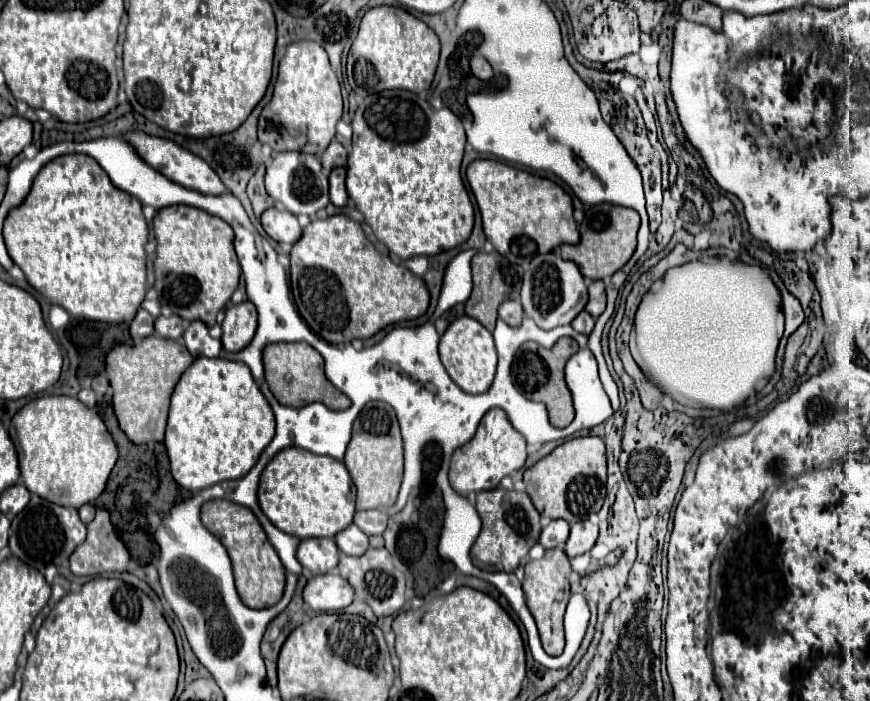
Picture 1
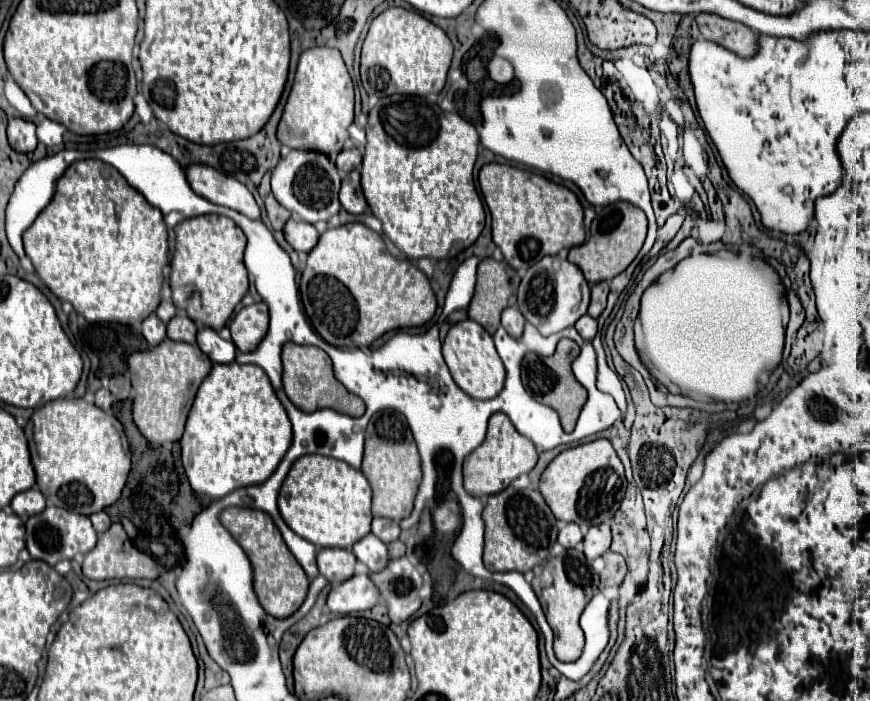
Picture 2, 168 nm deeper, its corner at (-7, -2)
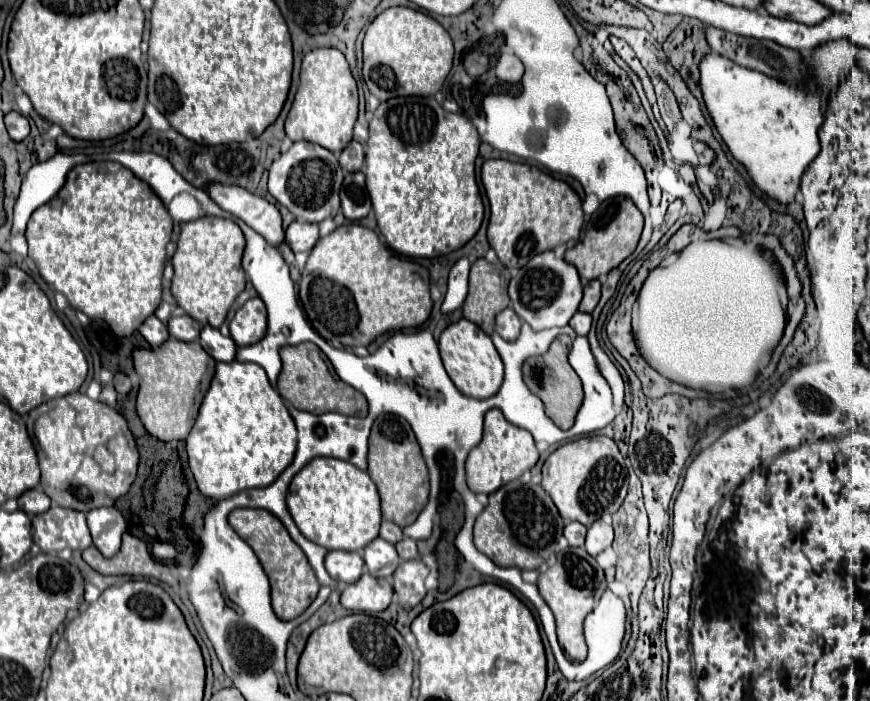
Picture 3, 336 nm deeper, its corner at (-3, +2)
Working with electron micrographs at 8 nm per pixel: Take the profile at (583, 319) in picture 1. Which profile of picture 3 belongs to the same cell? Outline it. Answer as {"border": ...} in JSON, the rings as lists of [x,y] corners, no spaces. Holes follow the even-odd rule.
{"border":[[[585,312],[573,314],[569,326],[571,326],[579,336],[587,336],[587,332],[589,332],[589,328],[591,328],[591,314],[585,314]]]}

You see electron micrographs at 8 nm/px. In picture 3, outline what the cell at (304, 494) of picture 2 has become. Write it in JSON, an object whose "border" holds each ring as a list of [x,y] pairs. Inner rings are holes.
{"border":[[[319,456],[305,464],[289,484],[287,508],[301,534],[327,550],[363,550],[365,544],[379,536],[377,488],[365,470],[345,460]]]}

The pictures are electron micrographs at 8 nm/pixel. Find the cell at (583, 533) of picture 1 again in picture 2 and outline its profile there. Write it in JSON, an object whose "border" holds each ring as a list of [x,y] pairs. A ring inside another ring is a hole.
{"border":[[[599,524],[599,526],[591,526],[585,540],[585,556],[587,560],[595,560],[601,554],[605,554],[611,546],[611,528],[607,524]]]}

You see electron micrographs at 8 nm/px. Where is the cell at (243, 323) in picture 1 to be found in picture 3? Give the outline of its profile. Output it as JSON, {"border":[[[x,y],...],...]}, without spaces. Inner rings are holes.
{"border":[[[261,298],[247,300],[229,322],[231,338],[237,346],[249,346],[259,342],[267,330],[267,312]]]}

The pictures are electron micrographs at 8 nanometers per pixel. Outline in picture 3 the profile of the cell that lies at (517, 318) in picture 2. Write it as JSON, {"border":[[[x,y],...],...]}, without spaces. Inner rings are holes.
{"border":[[[505,308],[503,312],[497,314],[497,328],[495,328],[501,338],[513,342],[517,340],[519,336],[519,330],[521,330],[521,322],[519,322],[519,316],[513,312],[513,308]]]}

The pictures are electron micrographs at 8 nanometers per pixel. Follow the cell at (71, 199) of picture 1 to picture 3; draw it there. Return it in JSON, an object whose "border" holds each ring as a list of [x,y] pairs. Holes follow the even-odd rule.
{"border":[[[87,162],[87,164],[79,164],[79,166],[71,168],[65,184],[57,192],[57,196],[33,212],[33,216],[27,224],[27,244],[29,244],[29,258],[35,262],[41,278],[47,284],[51,284],[55,288],[55,292],[63,294],[75,310],[81,310],[89,318],[101,318],[101,320],[109,322],[113,334],[117,334],[117,336],[131,336],[143,324],[143,320],[155,312],[155,308],[161,302],[161,278],[163,278],[163,264],[165,264],[165,246],[171,240],[171,232],[173,232],[173,220],[171,220],[167,208],[163,206],[163,202],[153,194],[153,190],[145,182],[137,180],[125,166],[121,166],[117,162]]]}

